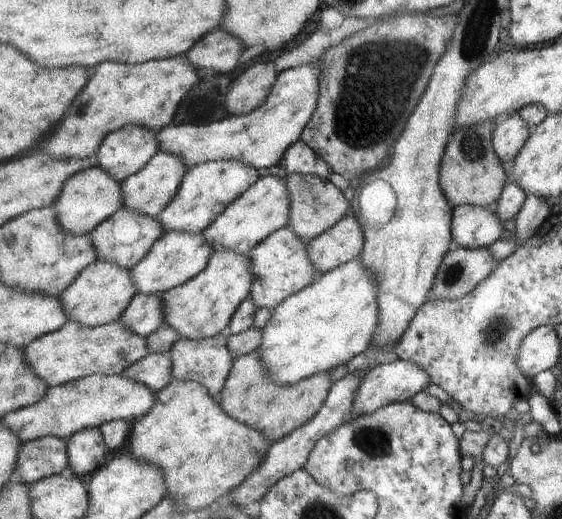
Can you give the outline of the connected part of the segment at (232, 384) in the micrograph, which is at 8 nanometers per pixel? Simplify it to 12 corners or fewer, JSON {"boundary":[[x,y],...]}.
{"boundary":[[254,352],[235,359],[219,402],[271,443],[322,409],[328,372],[272,383]]}

